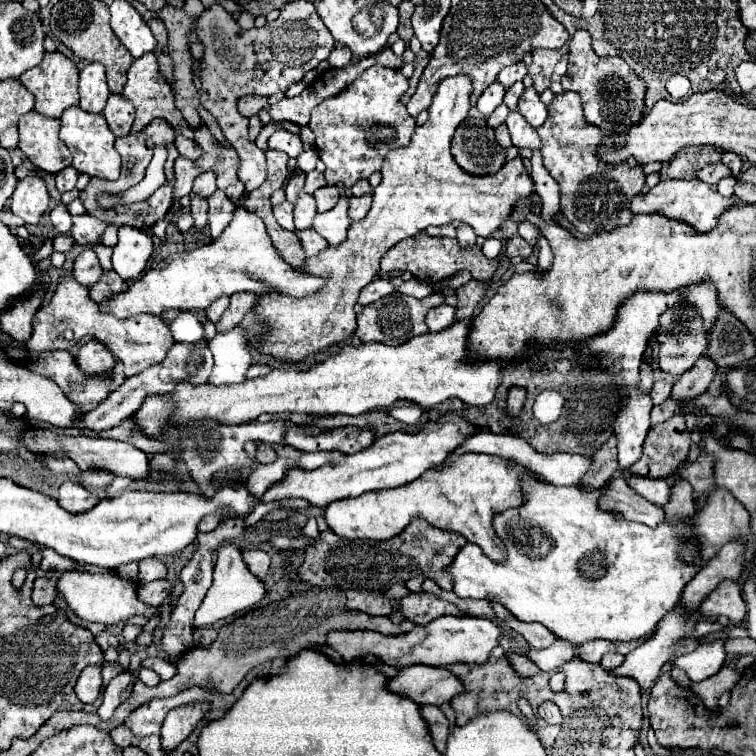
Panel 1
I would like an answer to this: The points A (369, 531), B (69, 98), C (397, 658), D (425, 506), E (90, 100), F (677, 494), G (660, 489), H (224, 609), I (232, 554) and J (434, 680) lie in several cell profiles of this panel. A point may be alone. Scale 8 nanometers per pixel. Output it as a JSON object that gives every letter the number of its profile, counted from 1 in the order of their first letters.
{"A":1,"B":2,"C":3,"D":1,"E":4,"F":5,"G":6,"H":7,"I":7,"J":8}

